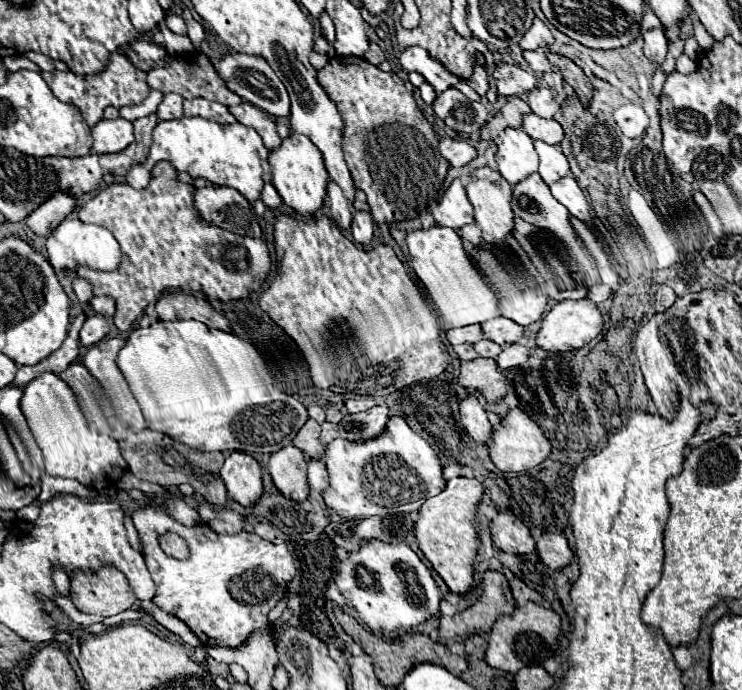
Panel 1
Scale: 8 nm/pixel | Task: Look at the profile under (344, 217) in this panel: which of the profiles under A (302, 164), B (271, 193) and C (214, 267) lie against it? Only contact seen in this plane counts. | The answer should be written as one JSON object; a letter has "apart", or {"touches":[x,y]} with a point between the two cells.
{"A":{"touches":[326,190]},"B":"apart","C":"apart"}

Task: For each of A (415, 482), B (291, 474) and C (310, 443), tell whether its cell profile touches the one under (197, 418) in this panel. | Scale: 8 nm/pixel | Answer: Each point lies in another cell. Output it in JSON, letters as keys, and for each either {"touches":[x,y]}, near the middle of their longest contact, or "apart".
{"A":"apart","B":{"touches":[278,449]},"C":{"touches":[298,430]}}

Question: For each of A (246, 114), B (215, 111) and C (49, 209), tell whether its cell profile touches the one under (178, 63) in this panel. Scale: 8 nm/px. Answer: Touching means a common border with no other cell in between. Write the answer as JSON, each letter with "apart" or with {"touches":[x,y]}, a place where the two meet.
{"A":{"touches":[235,104]},"B":{"touches":[208,100]},"C":"apart"}

